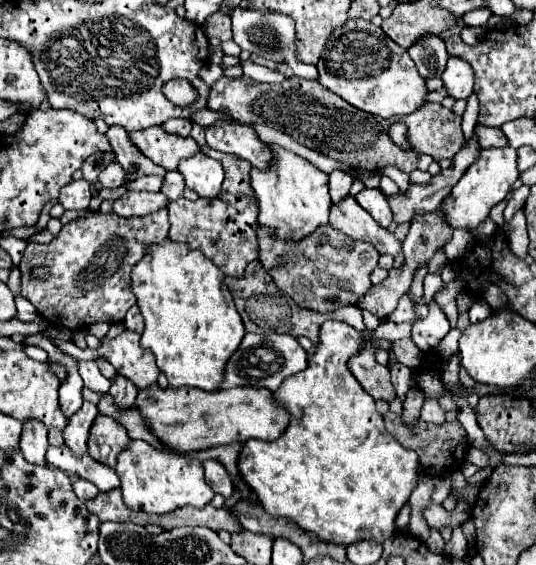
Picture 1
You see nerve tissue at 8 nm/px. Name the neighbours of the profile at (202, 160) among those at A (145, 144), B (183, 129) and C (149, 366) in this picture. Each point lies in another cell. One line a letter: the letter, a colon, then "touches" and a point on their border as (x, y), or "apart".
A: touches (185, 158)
B: apart
C: apart

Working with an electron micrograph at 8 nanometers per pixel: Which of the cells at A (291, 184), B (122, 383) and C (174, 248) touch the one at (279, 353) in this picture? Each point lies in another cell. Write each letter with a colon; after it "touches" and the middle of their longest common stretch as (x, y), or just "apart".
A: apart
B: apart
C: touches (229, 358)

